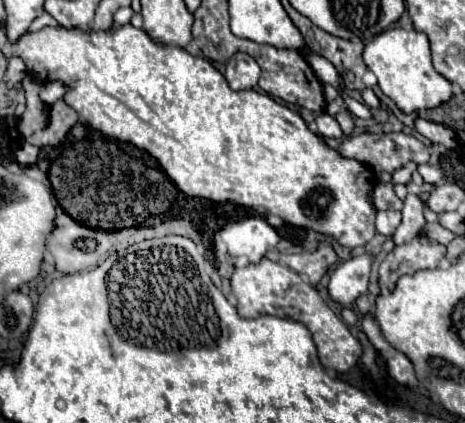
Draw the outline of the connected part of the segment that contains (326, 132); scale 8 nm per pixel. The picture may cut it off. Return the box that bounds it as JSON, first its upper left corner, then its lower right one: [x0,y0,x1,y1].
[315,112,341,138]

